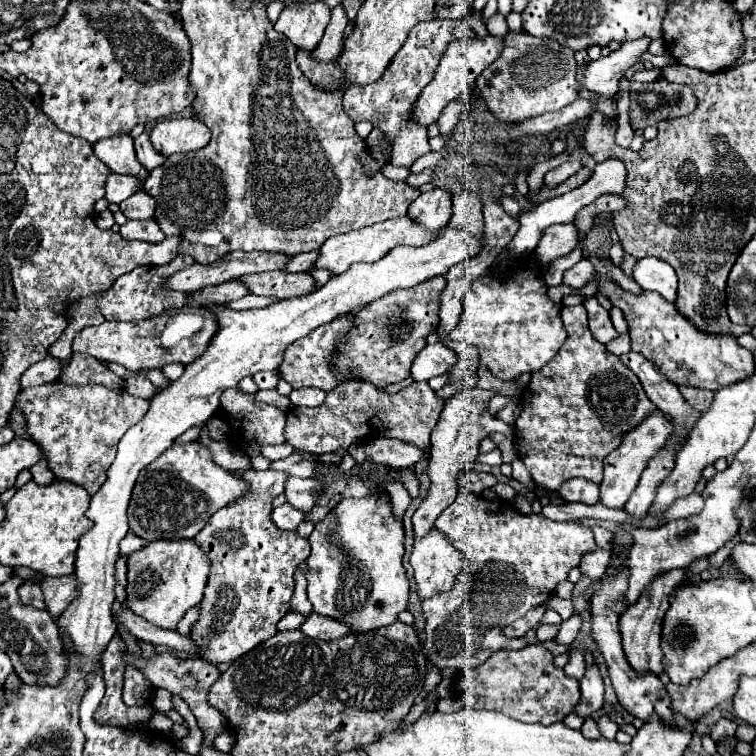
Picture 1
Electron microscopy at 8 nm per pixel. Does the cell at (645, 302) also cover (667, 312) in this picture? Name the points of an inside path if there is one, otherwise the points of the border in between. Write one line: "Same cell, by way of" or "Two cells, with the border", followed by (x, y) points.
Same cell, by way of (659, 314)

